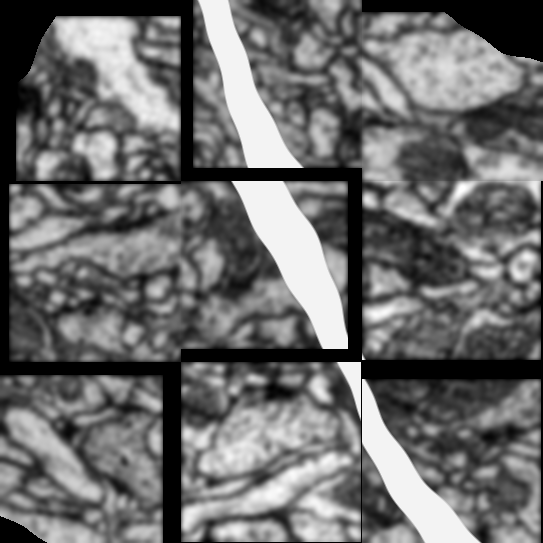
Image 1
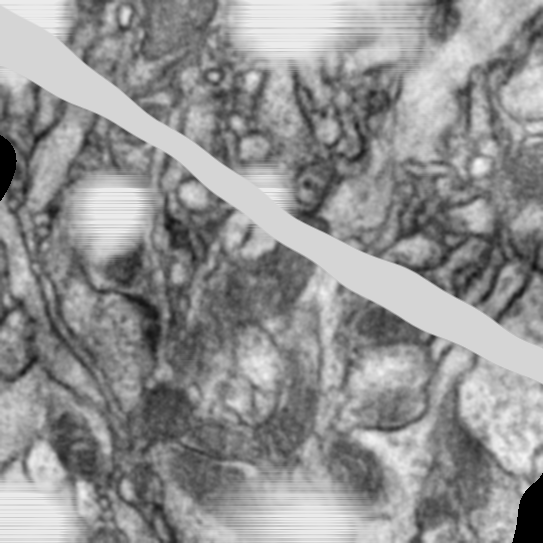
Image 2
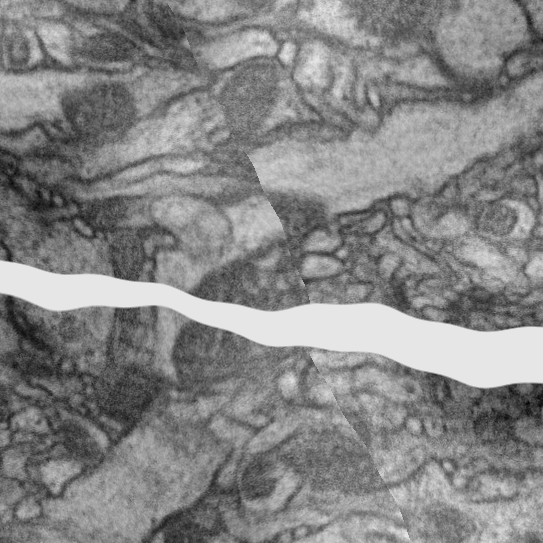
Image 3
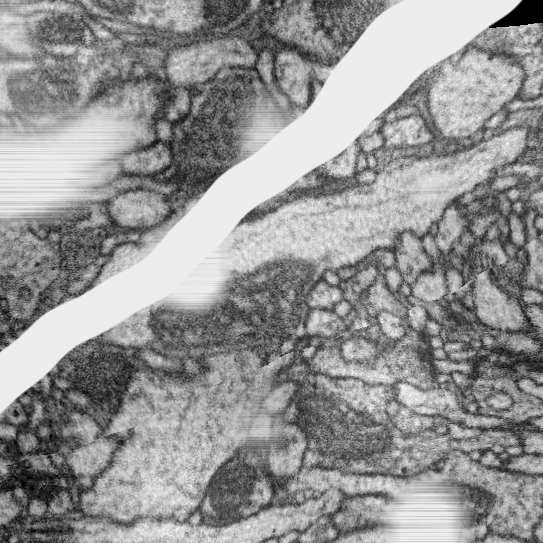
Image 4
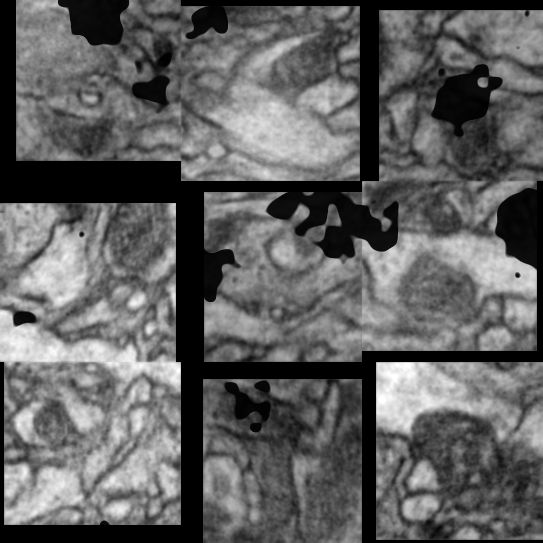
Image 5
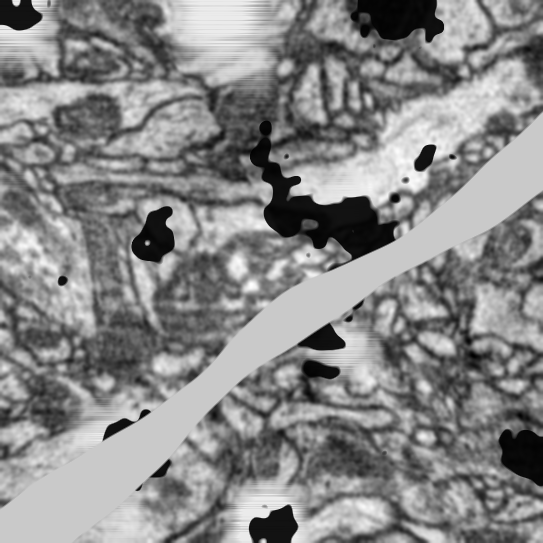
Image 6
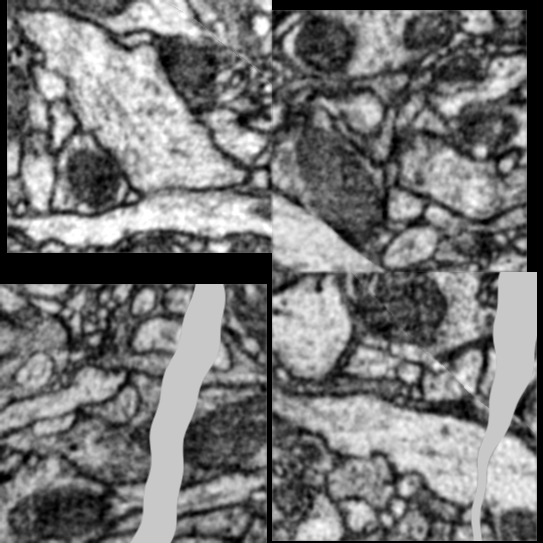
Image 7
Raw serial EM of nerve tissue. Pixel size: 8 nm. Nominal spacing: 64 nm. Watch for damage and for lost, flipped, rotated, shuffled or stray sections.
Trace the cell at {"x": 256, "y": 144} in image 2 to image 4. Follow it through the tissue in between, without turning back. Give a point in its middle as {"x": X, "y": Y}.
{"x": 417, "y": 316}

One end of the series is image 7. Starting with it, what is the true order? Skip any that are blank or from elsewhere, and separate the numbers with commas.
7, 4, 3, 6, 5, 2, 1

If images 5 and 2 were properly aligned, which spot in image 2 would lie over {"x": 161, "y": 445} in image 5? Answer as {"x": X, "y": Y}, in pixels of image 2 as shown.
{"x": 292, "y": 147}

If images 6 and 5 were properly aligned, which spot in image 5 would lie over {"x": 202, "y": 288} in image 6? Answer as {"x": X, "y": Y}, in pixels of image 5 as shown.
{"x": 521, "y": 479}

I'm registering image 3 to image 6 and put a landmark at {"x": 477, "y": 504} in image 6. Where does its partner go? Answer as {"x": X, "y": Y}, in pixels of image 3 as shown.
{"x": 445, "y": 484}

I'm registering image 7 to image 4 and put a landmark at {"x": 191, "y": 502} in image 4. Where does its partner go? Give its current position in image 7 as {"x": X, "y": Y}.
{"x": 138, "y": 184}

